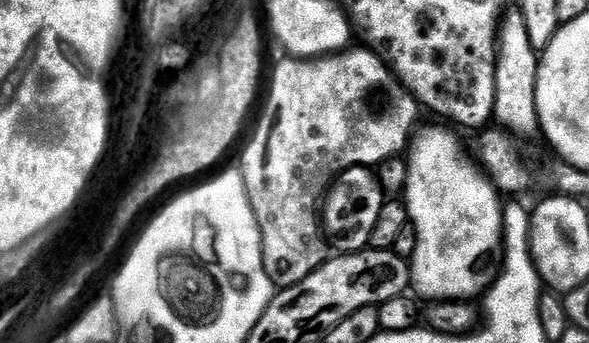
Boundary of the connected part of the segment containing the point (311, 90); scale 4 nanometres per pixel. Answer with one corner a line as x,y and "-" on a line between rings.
352,49
311,60
288,56
283,59
285,62
278,63
272,74
272,91
267,91
262,106
267,114
264,114
260,134
252,143
252,149
242,155
244,187
258,220
264,267
276,288
298,284
325,262
326,242
322,237
318,207
336,175
351,166
376,168
404,145
405,149
417,129
418,103
392,73
388,63
371,49

